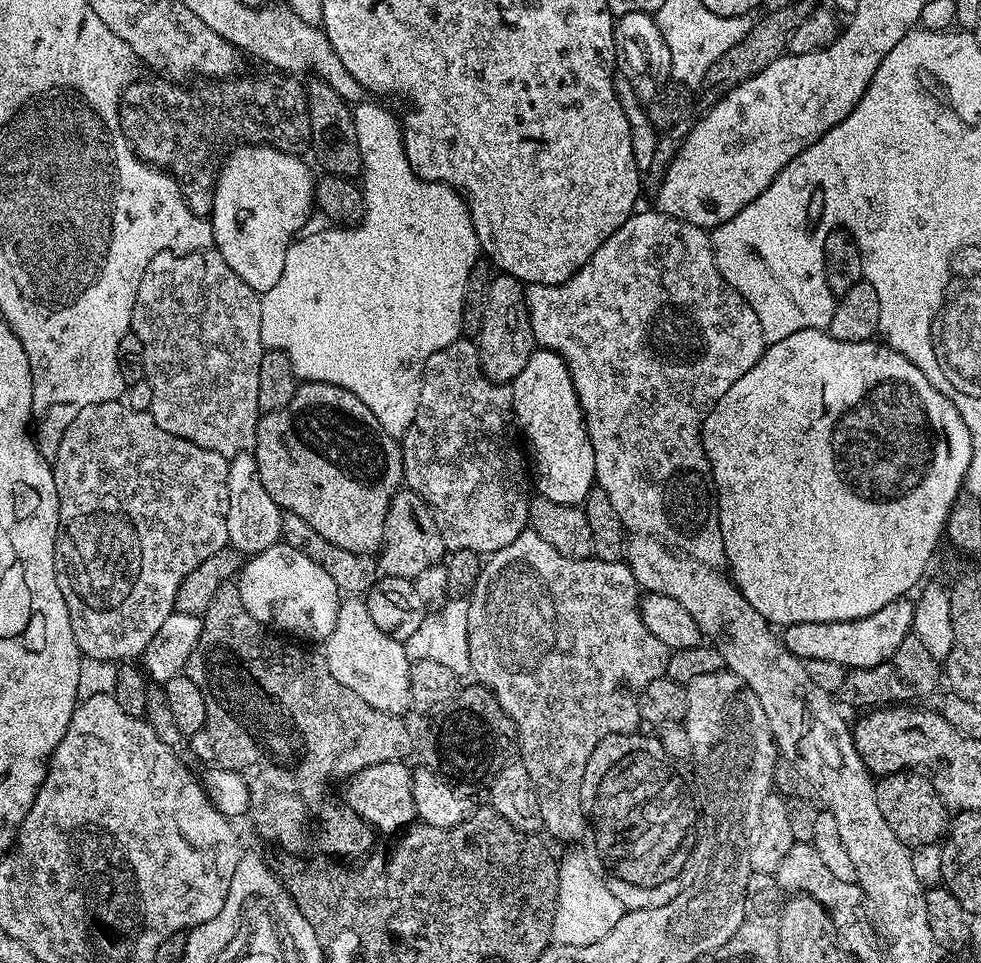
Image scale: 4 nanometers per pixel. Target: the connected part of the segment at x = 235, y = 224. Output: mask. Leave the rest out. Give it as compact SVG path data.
M244 142L225 160L223 157L218 168L214 210L210 217L215 251L226 258L226 266L230 266L246 286L261 294L268 292L270 286L275 286L278 278L282 278L286 250L305 231L304 223L314 212L314 175L300 159L299 155L272 148L269 144Z

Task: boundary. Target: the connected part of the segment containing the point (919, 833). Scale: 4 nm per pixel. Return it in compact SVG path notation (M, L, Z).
M905 770L879 777L876 780L876 793L882 818L890 822L890 830L894 830L894 834L898 834L898 838L909 849L935 844L947 833L950 823L949 809L923 771Z

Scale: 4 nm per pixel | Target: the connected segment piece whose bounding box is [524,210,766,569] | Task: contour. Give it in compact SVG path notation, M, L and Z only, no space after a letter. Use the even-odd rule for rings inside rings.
M649 210L649 212L633 211L632 217L564 284L529 284L524 290L524 301L530 314L530 326L534 330L534 338L537 345L542 348L549 348L551 352L557 352L564 359L566 366L572 375L574 390L578 394L580 409L584 411L584 421L586 430L590 434L590 442L594 446L594 470L596 471L596 484L602 490L606 490L606 495L610 498L610 503L614 505L614 510L618 513L618 518L624 523L625 529L629 533L641 536L652 536L656 540L662 541L669 548L677 553L694 558L711 568L723 569L728 563L724 553L724 543L720 533L720 508L716 505L716 493L712 482L712 467L706 458L706 450L702 442L702 426L706 422L706 414L762 358L766 341L762 334L762 326L758 322L758 314L742 298L734 286L722 278L722 274L716 265L714 250L712 249L712 237L707 231L690 222L682 222L678 218L670 218L666 214Z

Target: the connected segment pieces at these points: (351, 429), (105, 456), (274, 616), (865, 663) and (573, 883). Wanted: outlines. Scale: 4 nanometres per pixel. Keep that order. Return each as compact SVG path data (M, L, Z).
M317 380L301 383L294 398L290 398L290 402L286 406L261 415L256 431L254 455L258 466L258 478L262 478L262 486L266 486L266 494L270 494L270 498L274 498L274 502L281 510L298 514L298 518L302 518L302 522L306 522L309 526L314 526L314 530L318 534L322 534L322 538L326 538L326 542L334 542L334 546L342 546L342 550L350 550L354 554L366 554L367 556L379 553L380 546L384 543L384 527L386 526L388 507L404 484L404 449L397 437L386 434L380 429L378 418L374 418L374 414L370 414L370 410L366 410L366 406L358 397L350 394L350 390Z
M104 400L101 404L86 406L80 411L78 418L74 418L70 426L66 426L66 434L62 434L62 442L58 445L58 454L52 464L60 507L56 535L56 577L62 590L62 598L66 598L66 610L70 610L70 630L74 630L74 642L78 642L81 657L89 656L95 660L113 662L132 662L143 657L146 646L150 646L150 638L154 638L154 633L162 627L162 622L166 622L166 618L173 614L182 578L186 578L186 574L190 574L194 566L206 562L210 554L218 554L228 544L228 462L229 457L214 454L214 450L206 450L202 446L194 446L194 442L186 442L186 438L166 434L166 430L162 430L154 422L151 411L139 412L120 400Z
M275 544L245 559L238 573L238 583L242 606L269 630L293 632L296 636L309 636L323 642L334 630L334 622L338 622L342 593L334 586L334 578L330 578L314 558L306 558L306 554L289 544Z
M901 598L882 606L882 610L874 610L874 614L866 614L866 618L843 620L842 622L798 622L789 624L783 629L784 644L799 660L822 658L826 662L838 662L845 670L850 668L869 668L886 662L902 646L902 642L912 632L914 622L914 603L911 599Z
M576 850L562 857L560 864L556 913L552 915L552 940L558 944L575 942L578 946L586 946L598 942L598 938L606 938L606 934L618 926L618 918L624 916L624 904L618 902L618 898L606 890L602 878L590 870L590 862L583 851Z

